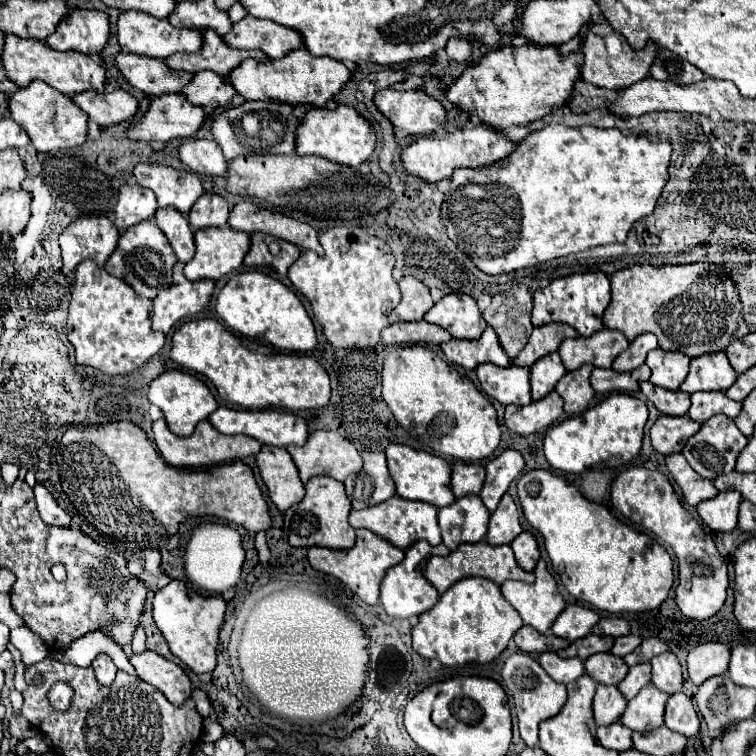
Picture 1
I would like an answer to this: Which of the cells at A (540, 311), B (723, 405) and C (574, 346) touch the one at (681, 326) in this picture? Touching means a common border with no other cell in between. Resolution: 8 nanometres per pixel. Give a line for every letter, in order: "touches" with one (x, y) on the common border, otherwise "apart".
A: touches (609, 302)
B: apart
C: touches (618, 331)

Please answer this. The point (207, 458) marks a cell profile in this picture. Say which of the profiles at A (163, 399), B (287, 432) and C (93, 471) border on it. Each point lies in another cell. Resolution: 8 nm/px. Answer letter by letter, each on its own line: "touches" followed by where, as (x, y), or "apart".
A: touches (181, 435)
B: touches (233, 434)
C: touches (161, 456)

